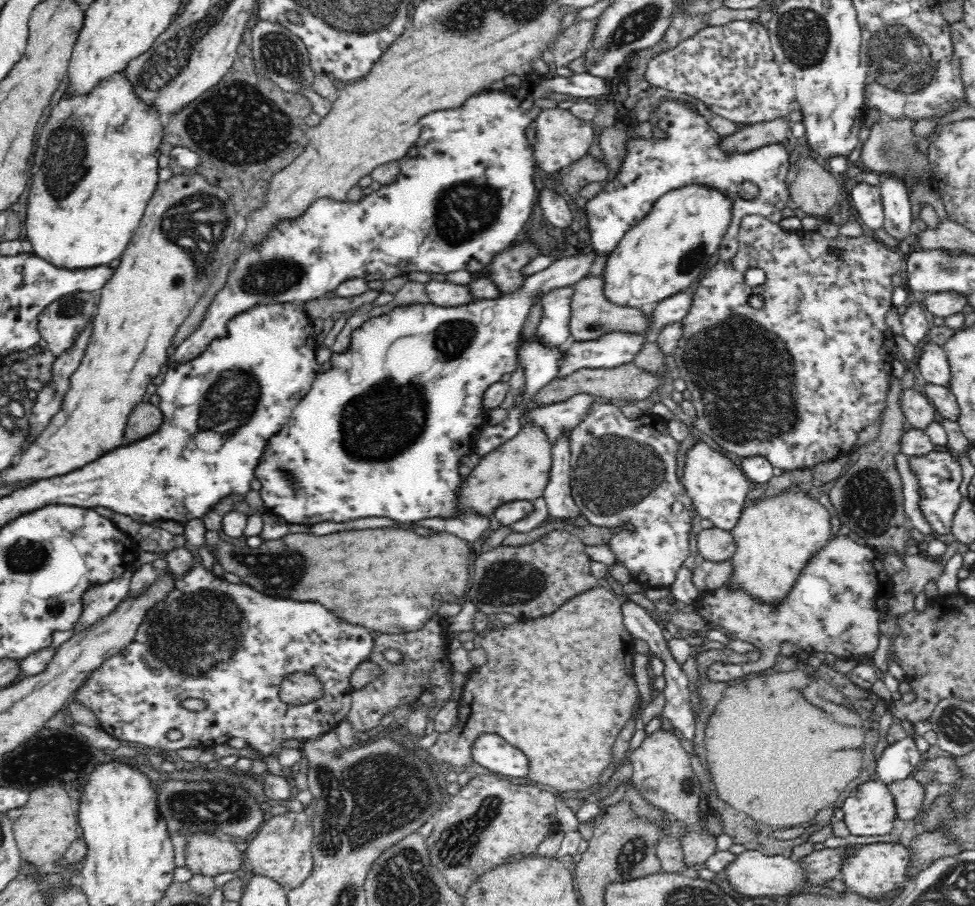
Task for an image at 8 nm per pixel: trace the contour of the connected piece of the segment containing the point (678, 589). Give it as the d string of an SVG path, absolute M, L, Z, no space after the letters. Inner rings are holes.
M692 532L689 535L688 547L690 548L690 556L684 560L682 568L676 573L676 580L670 586L670 591L679 603L693 605L701 595L701 592L697 590L692 582L692 570L697 564L696 558L698 555L697 539Z

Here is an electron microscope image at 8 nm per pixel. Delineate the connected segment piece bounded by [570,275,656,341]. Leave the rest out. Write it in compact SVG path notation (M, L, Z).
M586 275L572 287L574 294L570 300L570 338L585 341L600 338L600 336L608 334L610 330L633 332L633 334L646 334L650 330L646 314L656 304L637 309L610 303L610 300L604 295L604 279L600 275Z

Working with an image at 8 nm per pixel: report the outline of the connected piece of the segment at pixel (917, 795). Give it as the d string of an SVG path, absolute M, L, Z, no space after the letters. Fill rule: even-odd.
M912 776L888 785L894 797L897 818L911 820L918 816L925 797L925 787Z

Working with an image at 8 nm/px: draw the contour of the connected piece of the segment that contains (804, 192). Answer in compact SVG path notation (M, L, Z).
M812 157L800 160L799 171L789 186L789 196L797 208L810 216L828 214L839 202L843 179L832 174Z

